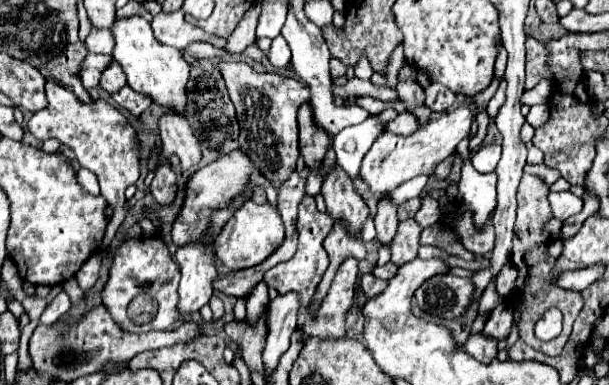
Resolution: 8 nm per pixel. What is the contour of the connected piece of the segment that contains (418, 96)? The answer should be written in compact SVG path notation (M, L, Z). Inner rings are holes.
M401 79L395 89L397 89L397 93L401 95L401 103L403 103L407 109L415 109L415 107L423 105L423 101L425 101L423 87L421 87L415 79Z

